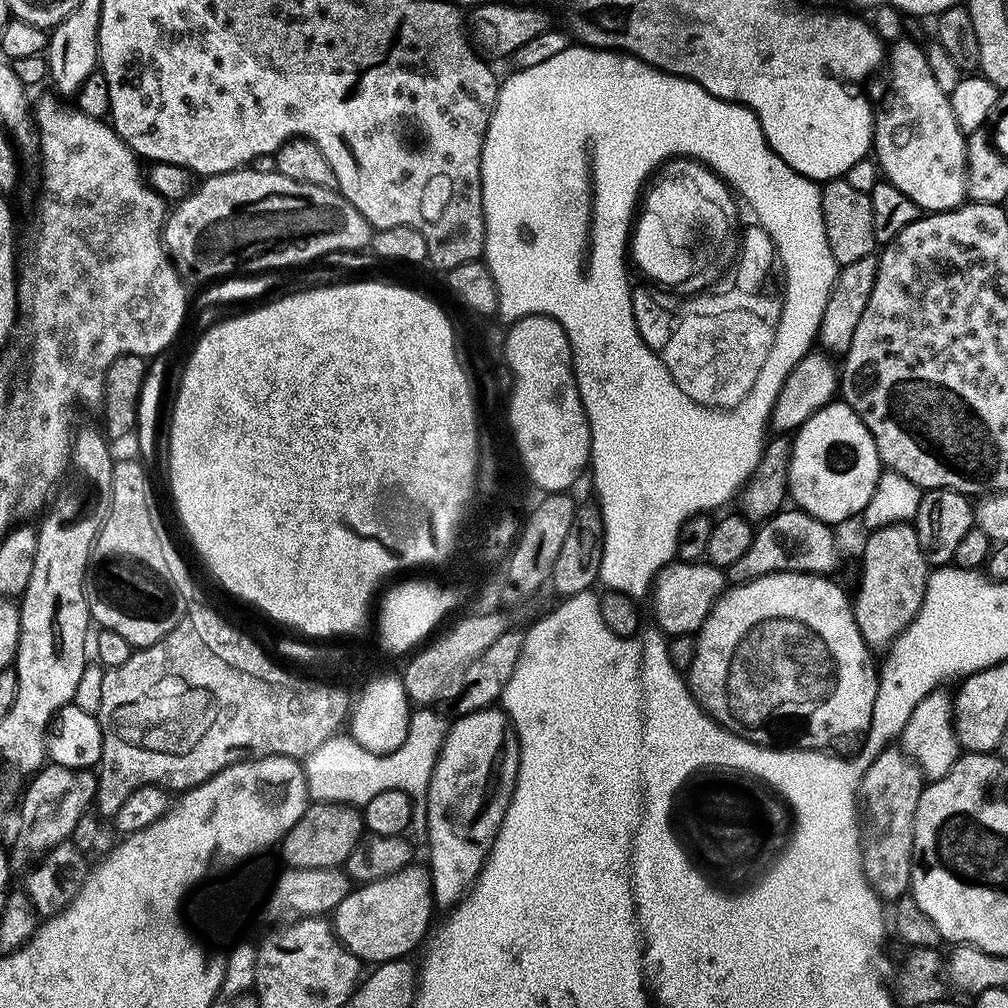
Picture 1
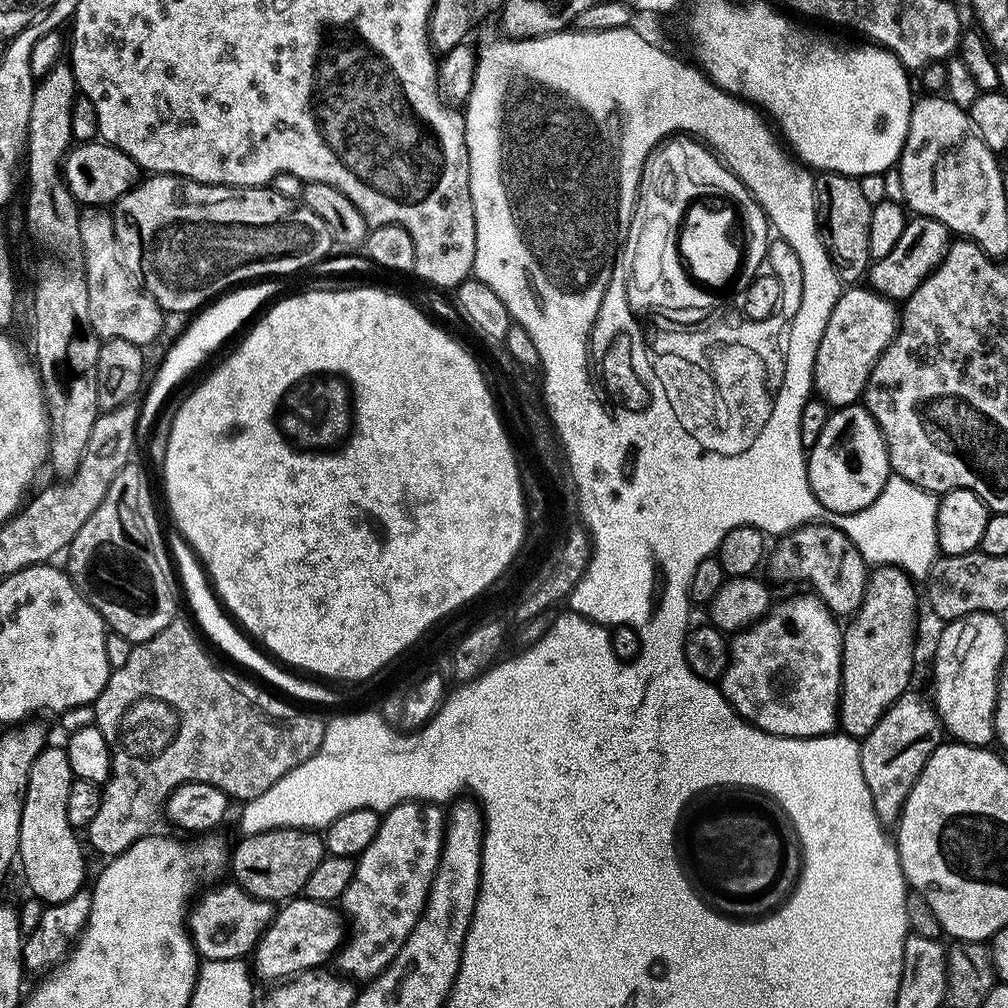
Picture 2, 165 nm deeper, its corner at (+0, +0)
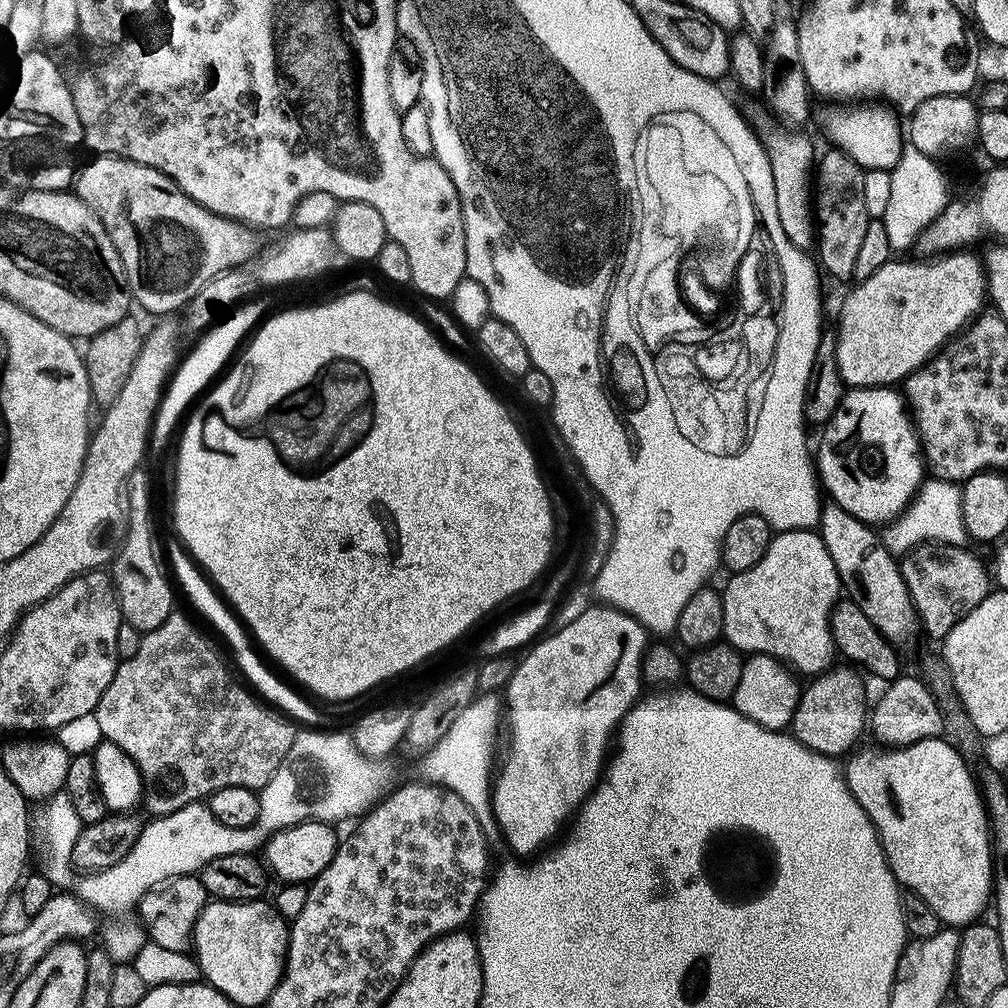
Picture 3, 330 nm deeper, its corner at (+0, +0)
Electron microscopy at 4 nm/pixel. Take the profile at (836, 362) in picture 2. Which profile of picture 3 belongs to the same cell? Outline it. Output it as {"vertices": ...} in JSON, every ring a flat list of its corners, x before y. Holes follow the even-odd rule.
{"vertices":[[957,250,925,260,893,258,882,266,882,270,874,270,870,278,855,285,856,289,840,304,840,325,834,328,836,361,845,385,854,388,899,385,980,315,986,304,986,277,981,257,970,253]]}

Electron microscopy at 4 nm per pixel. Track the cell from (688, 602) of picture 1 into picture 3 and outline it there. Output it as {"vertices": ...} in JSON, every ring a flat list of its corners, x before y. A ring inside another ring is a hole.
{"vertices":[[799,528,789,532,776,532,768,543,764,557,750,570,737,572,731,579,732,581,722,588,722,636,727,643,742,654,773,656,776,660,790,665,797,673,819,674,833,667,832,656,835,657,837,651,836,644,832,641,832,609,841,599,842,583,819,531]]}

